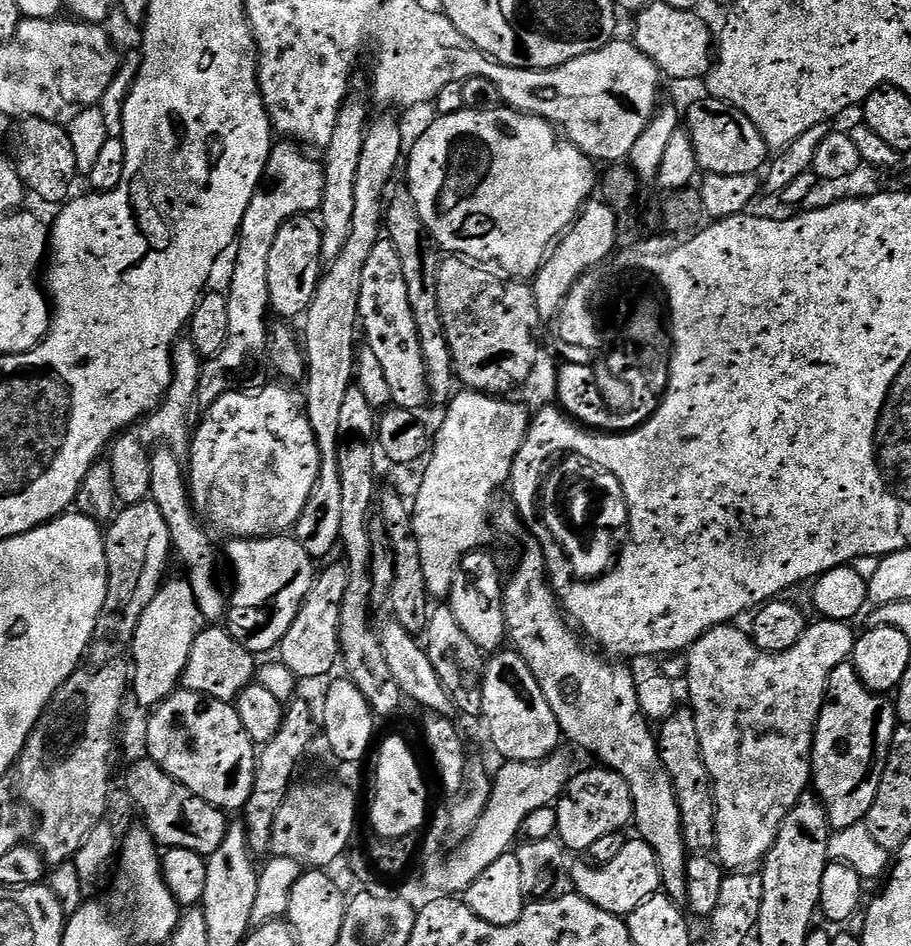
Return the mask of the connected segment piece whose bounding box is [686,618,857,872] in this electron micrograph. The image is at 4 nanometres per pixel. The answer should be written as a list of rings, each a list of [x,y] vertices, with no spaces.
[[[820,618],[809,623],[800,641],[790,646],[790,650],[774,653],[758,650],[751,635],[736,627],[720,624],[711,628],[702,633],[686,652],[687,703],[696,719],[698,742],[702,746],[708,776],[712,779],[712,798],[716,802],[714,856],[728,872],[752,870],[763,865],[786,814],[790,814],[801,796],[809,791],[812,743],[824,695],[828,692],[828,679],[833,670],[851,657],[857,637],[845,621]]]

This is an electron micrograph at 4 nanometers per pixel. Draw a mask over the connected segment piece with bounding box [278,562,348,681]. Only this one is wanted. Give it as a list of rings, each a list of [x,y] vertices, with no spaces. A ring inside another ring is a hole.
[[[347,563],[332,564],[328,569],[317,575],[312,589],[304,605],[298,612],[298,618],[294,618],[294,626],[286,630],[286,638],[282,638],[278,649],[279,663],[290,666],[294,674],[301,681],[316,680],[324,676],[332,667],[337,667],[340,655],[340,607],[342,606],[342,594],[346,594],[346,582],[348,581]]]

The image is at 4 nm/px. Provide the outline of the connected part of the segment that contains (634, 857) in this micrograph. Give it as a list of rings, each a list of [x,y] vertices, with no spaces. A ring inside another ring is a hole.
[[[629,839],[626,847],[611,862],[599,866],[583,863],[572,872],[572,880],[576,883],[575,891],[582,898],[594,902],[594,906],[615,916],[627,918],[635,908],[642,906],[642,902],[646,902],[646,898],[657,895],[661,891],[658,858],[645,840]]]

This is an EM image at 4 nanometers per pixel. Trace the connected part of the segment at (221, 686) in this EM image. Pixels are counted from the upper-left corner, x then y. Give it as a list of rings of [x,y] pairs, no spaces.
[[[208,626],[196,635],[194,638],[194,646],[190,646],[190,658],[186,662],[186,670],[184,671],[182,684],[187,691],[200,692],[204,696],[209,696],[215,700],[235,702],[242,694],[242,690],[246,690],[246,686],[253,683],[257,672],[257,657],[253,653],[248,652],[246,646],[239,644],[223,627]]]

